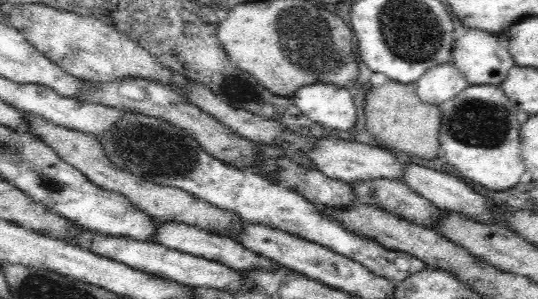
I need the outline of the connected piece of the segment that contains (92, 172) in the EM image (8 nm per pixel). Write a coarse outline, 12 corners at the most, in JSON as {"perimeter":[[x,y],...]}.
{"perimeter":[[27,111],[30,133],[94,186],[162,221],[230,235],[240,223],[178,188],[116,168],[91,133]]}

